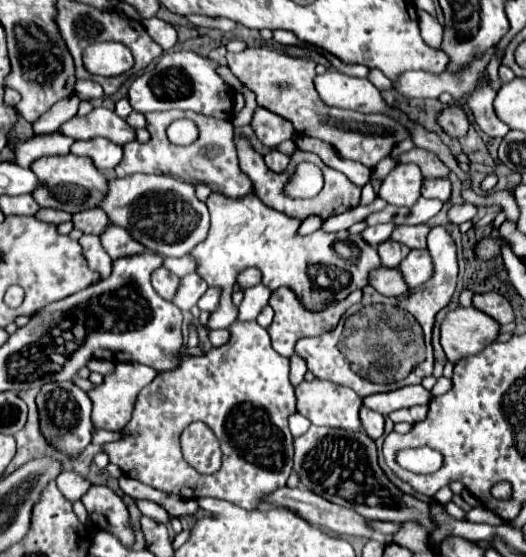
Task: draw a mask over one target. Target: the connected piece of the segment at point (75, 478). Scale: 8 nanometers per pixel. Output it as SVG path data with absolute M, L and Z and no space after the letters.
M72 471L60 473L58 479L56 479L56 485L58 485L58 489L62 491L62 495L64 495L66 499L70 499L72 503L78 501L78 499L88 491L88 487L90 487L90 483L88 483L84 477L80 477L80 475L72 473Z

